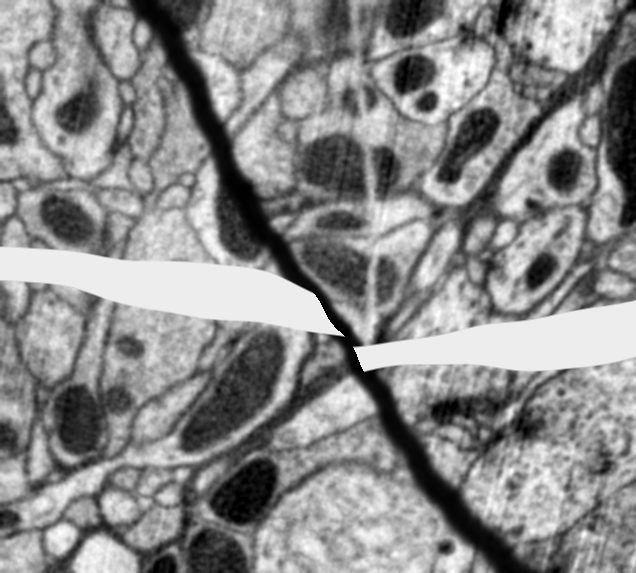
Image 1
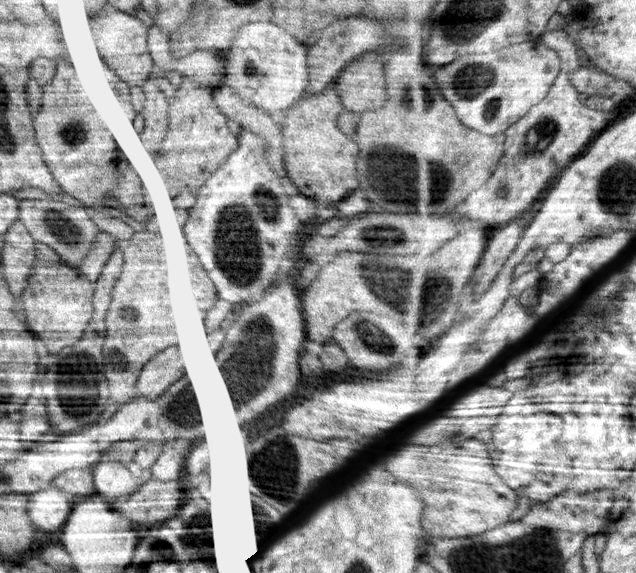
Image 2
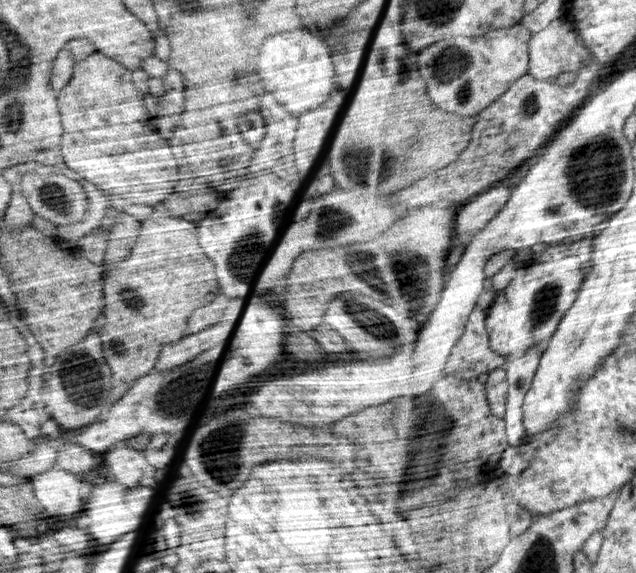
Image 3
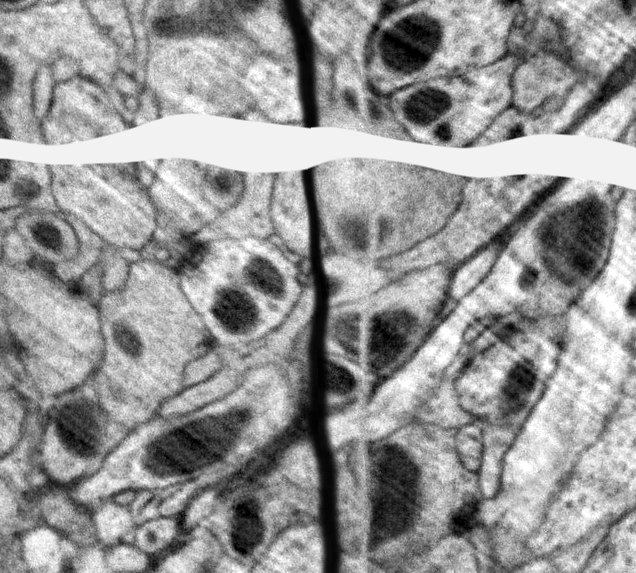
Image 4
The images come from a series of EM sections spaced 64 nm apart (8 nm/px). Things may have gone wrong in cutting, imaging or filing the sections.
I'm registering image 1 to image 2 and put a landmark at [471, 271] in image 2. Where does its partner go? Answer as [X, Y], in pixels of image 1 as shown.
[425, 253]

